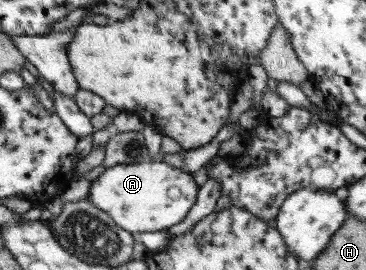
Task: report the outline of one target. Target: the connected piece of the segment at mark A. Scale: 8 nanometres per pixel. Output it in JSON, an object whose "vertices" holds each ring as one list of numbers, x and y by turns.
{"vertices":[[144,161,139,164,116,164,106,168,96,179,88,184,88,201,99,210,106,212,113,222,129,233,157,232,166,230,173,224,183,220,185,214,194,203,199,186,190,178,190,172,173,168,164,161]]}

